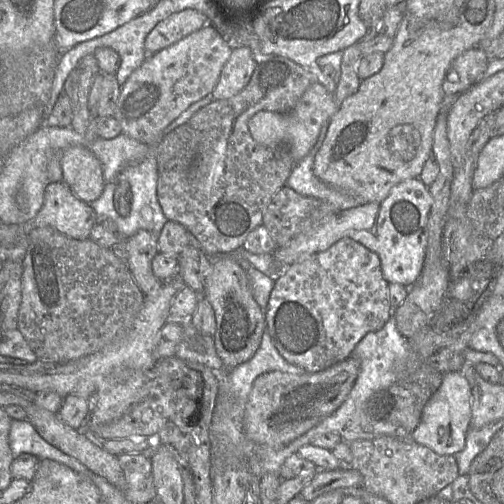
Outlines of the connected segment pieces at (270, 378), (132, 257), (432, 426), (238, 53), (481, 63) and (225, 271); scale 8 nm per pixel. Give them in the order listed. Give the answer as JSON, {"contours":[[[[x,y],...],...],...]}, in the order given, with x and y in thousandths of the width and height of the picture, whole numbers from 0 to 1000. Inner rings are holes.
{"contours":[[[[700,708],[631,738],[577,742],[536,736],[514,744],[494,782],[482,833],[488,867],[516,887],[556,891],[661,821],[687,794],[714,736],[714,720]]],[[[278,454],[246,476],[250,522],[272,565],[286,585],[306,581],[323,563],[302,538],[302,516],[315,502],[312,466]]],[[[913,736],[881,742],[869,774],[843,804],[827,849],[815,869],[871,903],[903,903],[919,893],[933,851],[937,782],[931,754]]],[[[494,93],[464,95],[419,185],[423,196],[452,196],[472,187],[494,165],[510,129]]],[[[954,93],[909,109],[887,139],[877,167],[887,194],[903,194],[962,155],[970,119],[968,105]]],[[[440,506],[419,514],[401,587],[423,609],[429,635],[425,685],[444,732],[454,736],[492,716],[512,694],[520,665],[528,655],[526,617],[502,589],[486,536],[460,506]]]]}

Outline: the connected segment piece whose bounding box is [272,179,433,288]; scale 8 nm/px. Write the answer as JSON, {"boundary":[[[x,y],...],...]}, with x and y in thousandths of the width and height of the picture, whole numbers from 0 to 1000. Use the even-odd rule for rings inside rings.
{"boundary":[[[833,355],[806,357],[782,369],[758,399],[671,419],[621,458],[595,464],[565,488],[552,490],[540,506],[546,518],[573,530],[609,508],[649,496],[679,472],[694,472],[752,508],[758,546],[772,563],[796,563],[813,571],[825,562],[841,532],[847,490],[847,442],[857,405],[859,393],[851,375]]]}

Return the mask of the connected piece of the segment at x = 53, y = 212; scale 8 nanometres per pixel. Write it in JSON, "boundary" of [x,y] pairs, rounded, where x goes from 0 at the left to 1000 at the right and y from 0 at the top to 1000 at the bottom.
{"boundary":[[[105,361],[91,369],[87,405],[58,452],[97,448],[139,472],[169,476],[190,444],[192,429],[177,403],[159,397],[127,361]]]}

